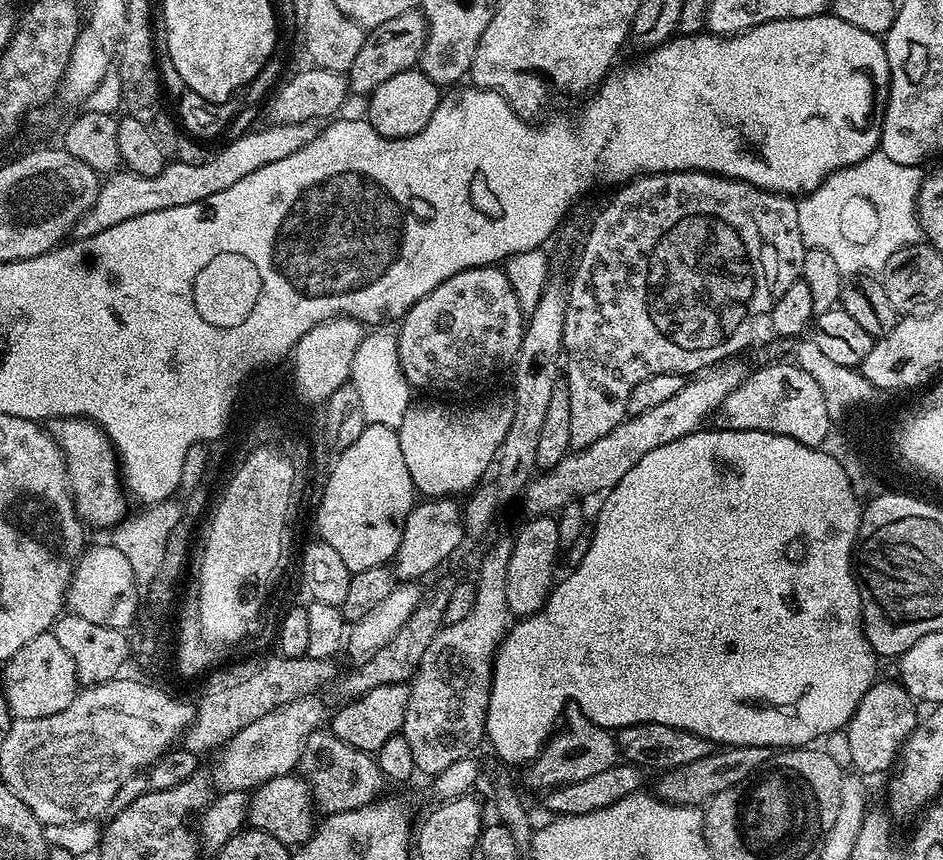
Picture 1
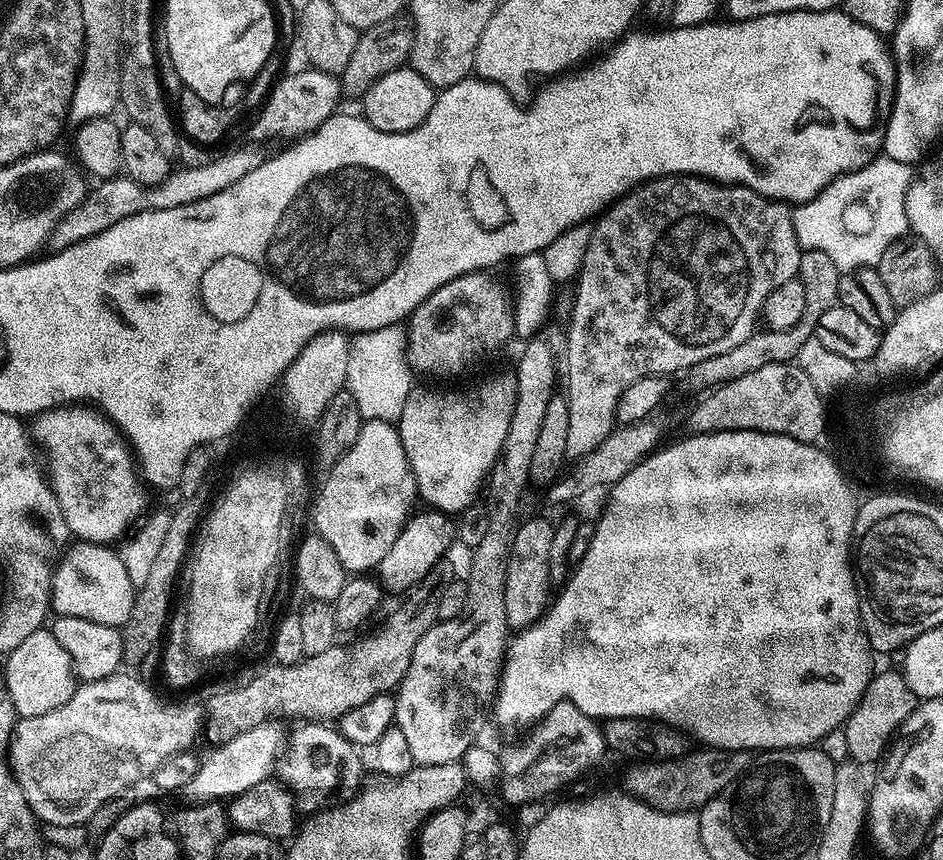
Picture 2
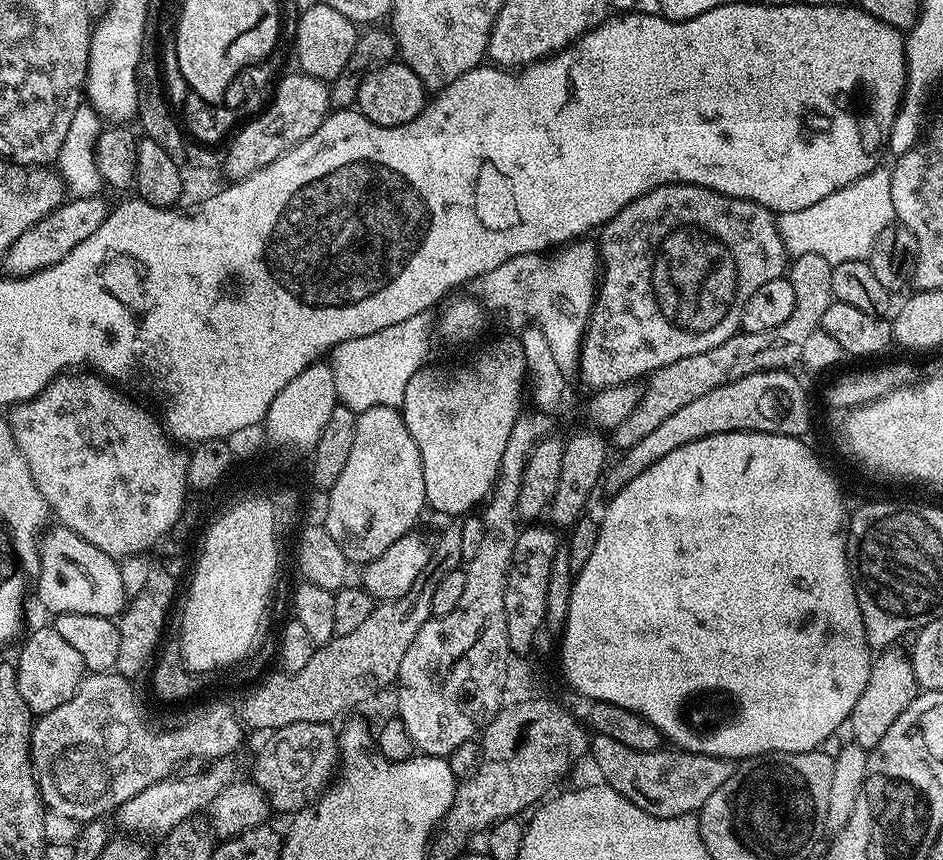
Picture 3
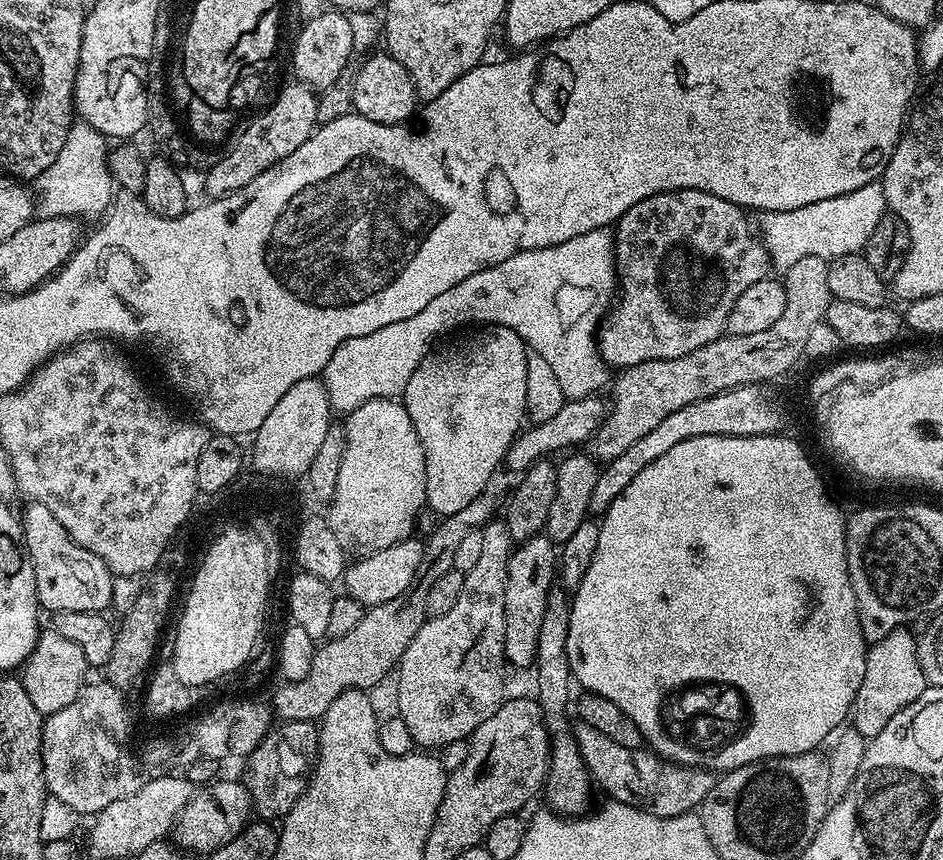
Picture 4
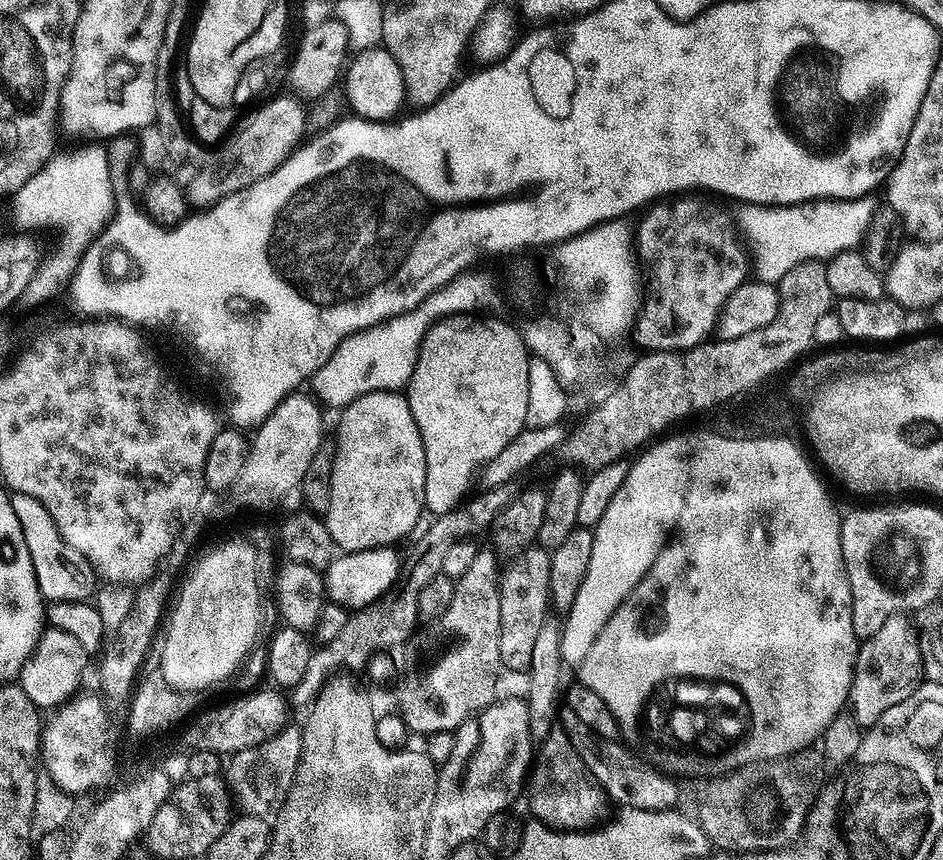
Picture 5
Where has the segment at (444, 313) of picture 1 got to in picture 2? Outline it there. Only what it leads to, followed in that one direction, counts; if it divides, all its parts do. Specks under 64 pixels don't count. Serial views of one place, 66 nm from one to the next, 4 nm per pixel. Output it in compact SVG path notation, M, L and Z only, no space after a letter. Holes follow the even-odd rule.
M467 272L446 282L412 311L406 324L408 362L417 373L456 376L479 356L500 348L514 336L514 308L499 286L484 272Z

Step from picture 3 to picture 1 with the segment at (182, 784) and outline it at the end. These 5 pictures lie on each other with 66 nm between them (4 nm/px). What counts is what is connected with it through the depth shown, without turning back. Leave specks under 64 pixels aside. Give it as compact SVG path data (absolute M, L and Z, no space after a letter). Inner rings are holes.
M304 697L281 708L275 708L270 714L262 714L250 726L238 730L219 753L220 765L216 768L216 784L220 790L242 792L254 790L259 784L265 784L275 776L286 776L292 767L300 764L300 754L310 733L317 731L325 723L324 704L320 698Z

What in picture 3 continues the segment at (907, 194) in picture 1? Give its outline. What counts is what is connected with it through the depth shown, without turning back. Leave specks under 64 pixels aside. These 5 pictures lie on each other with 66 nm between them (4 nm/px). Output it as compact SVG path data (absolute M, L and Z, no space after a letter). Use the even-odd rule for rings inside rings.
M877 166L870 174L858 178L850 186L822 198L806 210L785 212L779 217L780 237L789 257L802 254L822 254L826 262L841 264L847 260L867 260L874 242L882 230L892 227L896 220L894 198L890 198L891 171Z

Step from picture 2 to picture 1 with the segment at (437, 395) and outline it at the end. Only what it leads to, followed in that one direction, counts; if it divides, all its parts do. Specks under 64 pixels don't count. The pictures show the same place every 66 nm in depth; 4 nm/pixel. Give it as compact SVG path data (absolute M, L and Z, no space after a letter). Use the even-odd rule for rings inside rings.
M508 398L472 404L469 408L459 408L456 404L413 403L406 410L396 437L402 446L402 458L406 458L406 470L410 470L412 485L417 493L424 498L460 498L471 492L485 479L484 471L493 467L496 452L500 449L502 438L506 438L506 430L510 430L511 421L512 401Z

